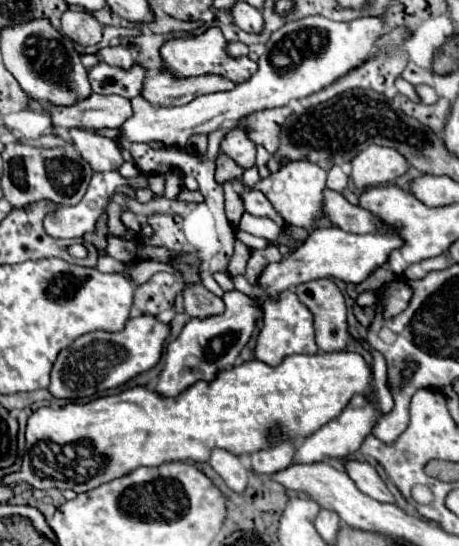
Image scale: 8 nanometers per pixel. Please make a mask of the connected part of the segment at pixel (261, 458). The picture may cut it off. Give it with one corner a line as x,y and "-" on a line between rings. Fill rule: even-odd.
277,442
269,450
259,450
249,456
249,466
259,476
271,476
275,472
291,466
291,454
295,452
295,442

